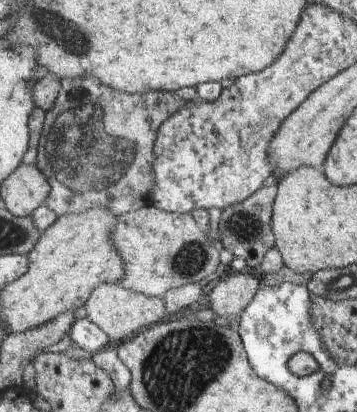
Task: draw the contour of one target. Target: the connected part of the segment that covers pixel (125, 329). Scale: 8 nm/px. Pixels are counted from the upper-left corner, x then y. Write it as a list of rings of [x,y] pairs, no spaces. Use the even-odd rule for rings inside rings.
[[[122,281],[97,286],[85,307],[86,317],[101,326],[112,341],[130,338],[130,334],[134,334],[146,326],[157,325],[168,314],[167,302],[163,297],[149,297],[147,294],[130,290],[124,286]]]

